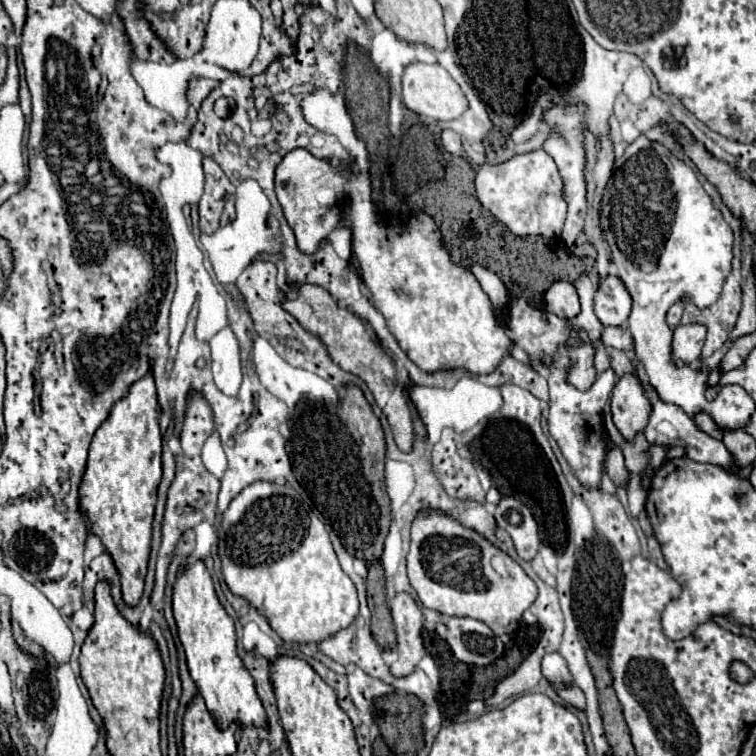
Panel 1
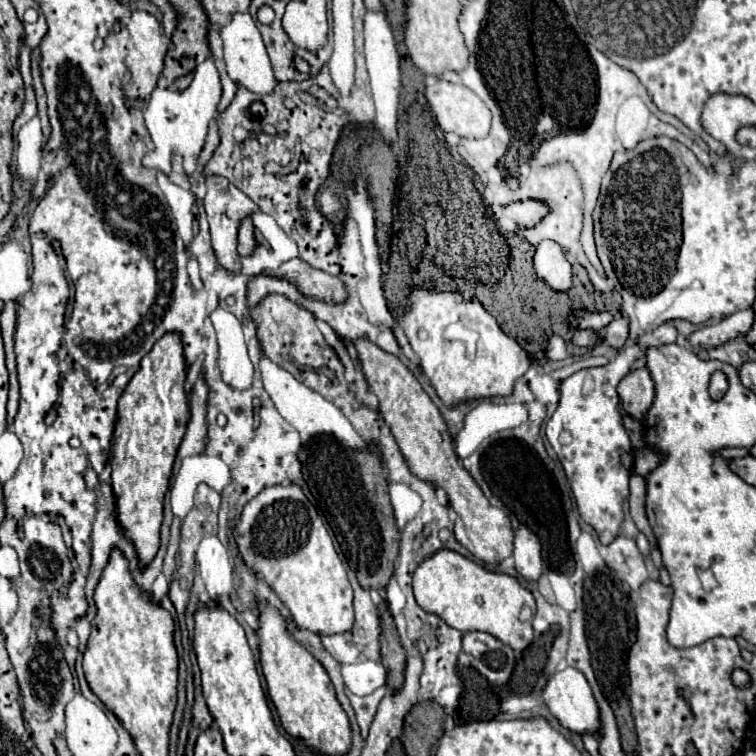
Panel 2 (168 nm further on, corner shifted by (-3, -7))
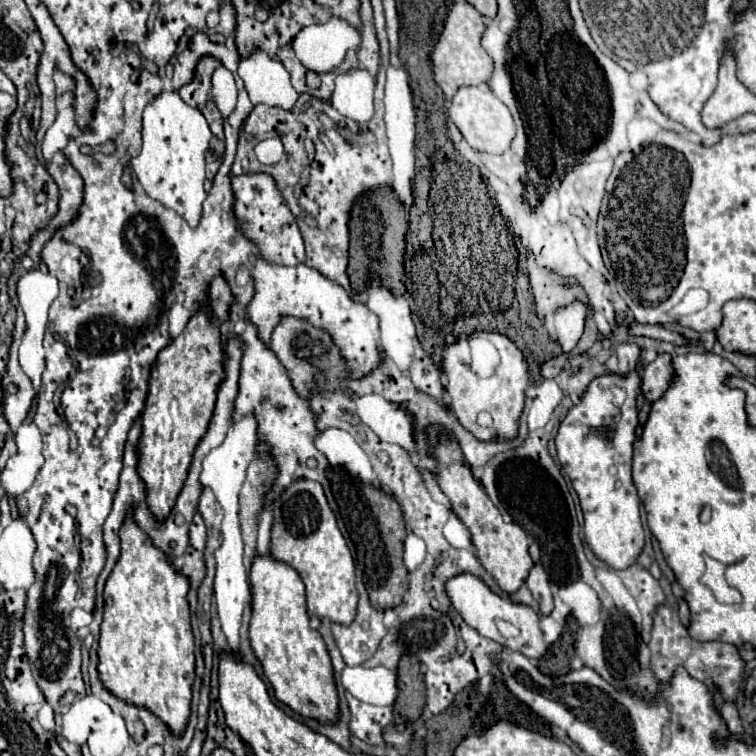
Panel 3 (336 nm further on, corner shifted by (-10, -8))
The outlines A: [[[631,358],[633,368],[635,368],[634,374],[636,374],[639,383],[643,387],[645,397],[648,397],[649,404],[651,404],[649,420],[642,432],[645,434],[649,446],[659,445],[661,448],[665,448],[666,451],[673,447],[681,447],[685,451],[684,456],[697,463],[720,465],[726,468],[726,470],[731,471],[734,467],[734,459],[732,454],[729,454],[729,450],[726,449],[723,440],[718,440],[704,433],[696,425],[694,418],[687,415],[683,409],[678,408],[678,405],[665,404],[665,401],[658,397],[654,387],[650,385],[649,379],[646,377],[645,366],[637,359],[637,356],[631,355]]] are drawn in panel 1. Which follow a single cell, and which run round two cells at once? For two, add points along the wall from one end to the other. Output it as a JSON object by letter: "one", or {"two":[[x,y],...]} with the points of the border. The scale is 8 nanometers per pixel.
{"A":"one"}

